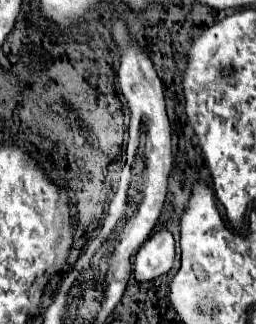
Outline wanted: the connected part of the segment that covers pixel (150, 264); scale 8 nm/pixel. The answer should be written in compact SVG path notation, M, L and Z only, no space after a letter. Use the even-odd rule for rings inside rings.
M162 229L140 245L134 257L134 279L138 283L166 275L174 263L174 237Z

